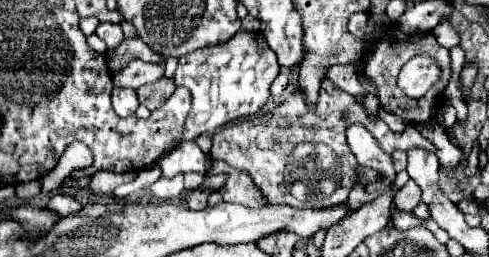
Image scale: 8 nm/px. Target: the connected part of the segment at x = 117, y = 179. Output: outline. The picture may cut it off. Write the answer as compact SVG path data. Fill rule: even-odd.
M96 171L92 181L90 181L90 187L98 193L98 195L110 195L114 191L116 185L120 183L128 183L134 179L134 173L124 173L124 175L116 175L116 173L104 173L104 171Z

